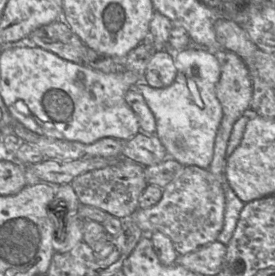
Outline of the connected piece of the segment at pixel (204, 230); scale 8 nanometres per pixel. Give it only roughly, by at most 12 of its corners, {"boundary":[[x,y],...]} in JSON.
{"boundary":[[185,166],[161,200],[131,216],[178,253],[217,240],[222,183]]}

